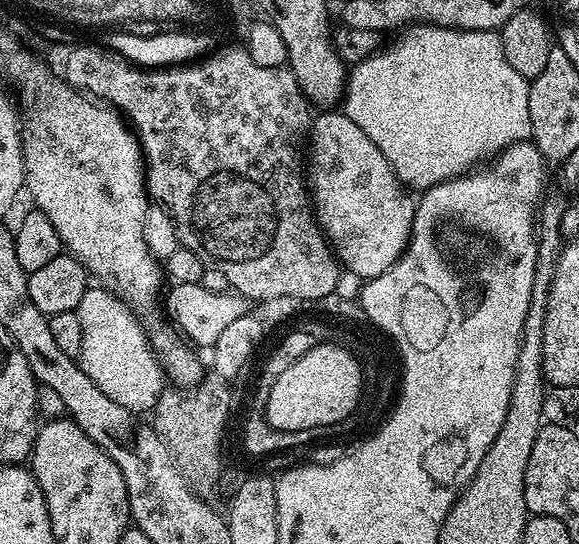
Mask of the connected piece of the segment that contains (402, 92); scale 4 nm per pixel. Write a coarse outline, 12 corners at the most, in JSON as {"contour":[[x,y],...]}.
{"contour":[[414,24],[343,111],[424,192],[532,139],[498,31]]}

